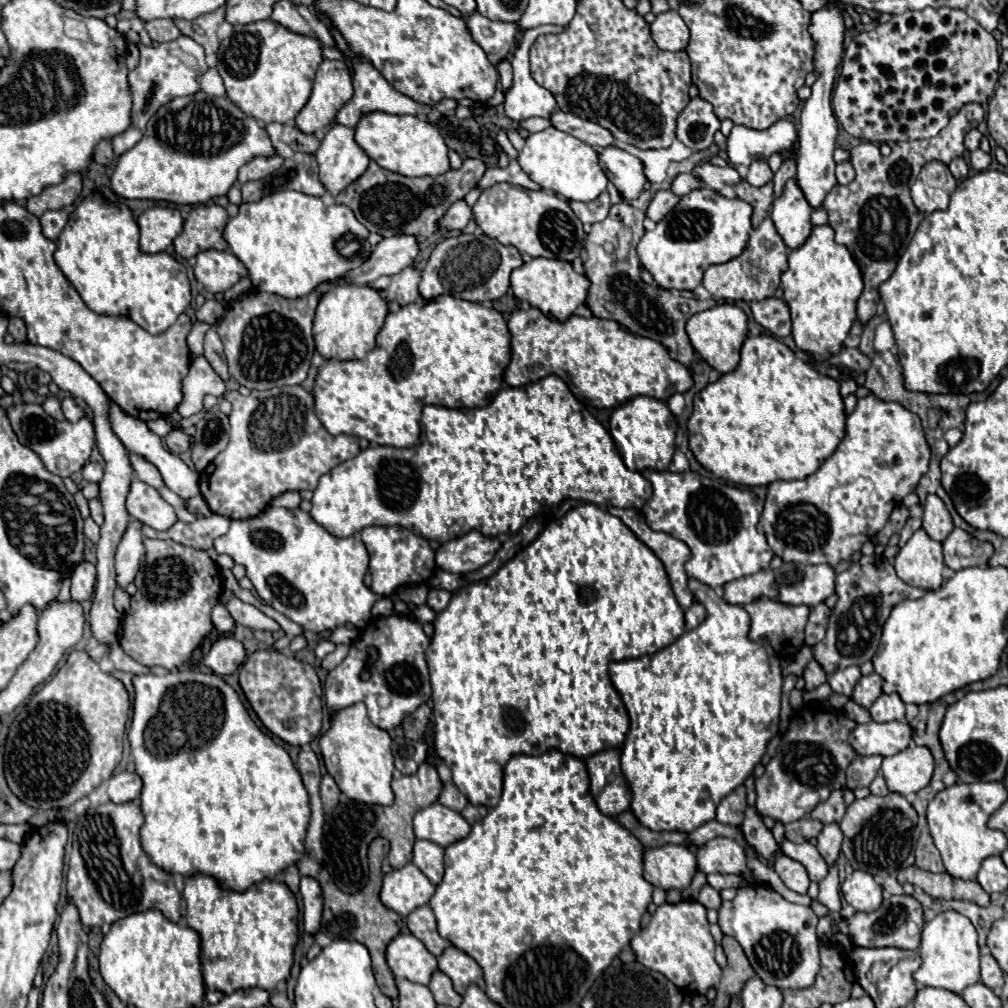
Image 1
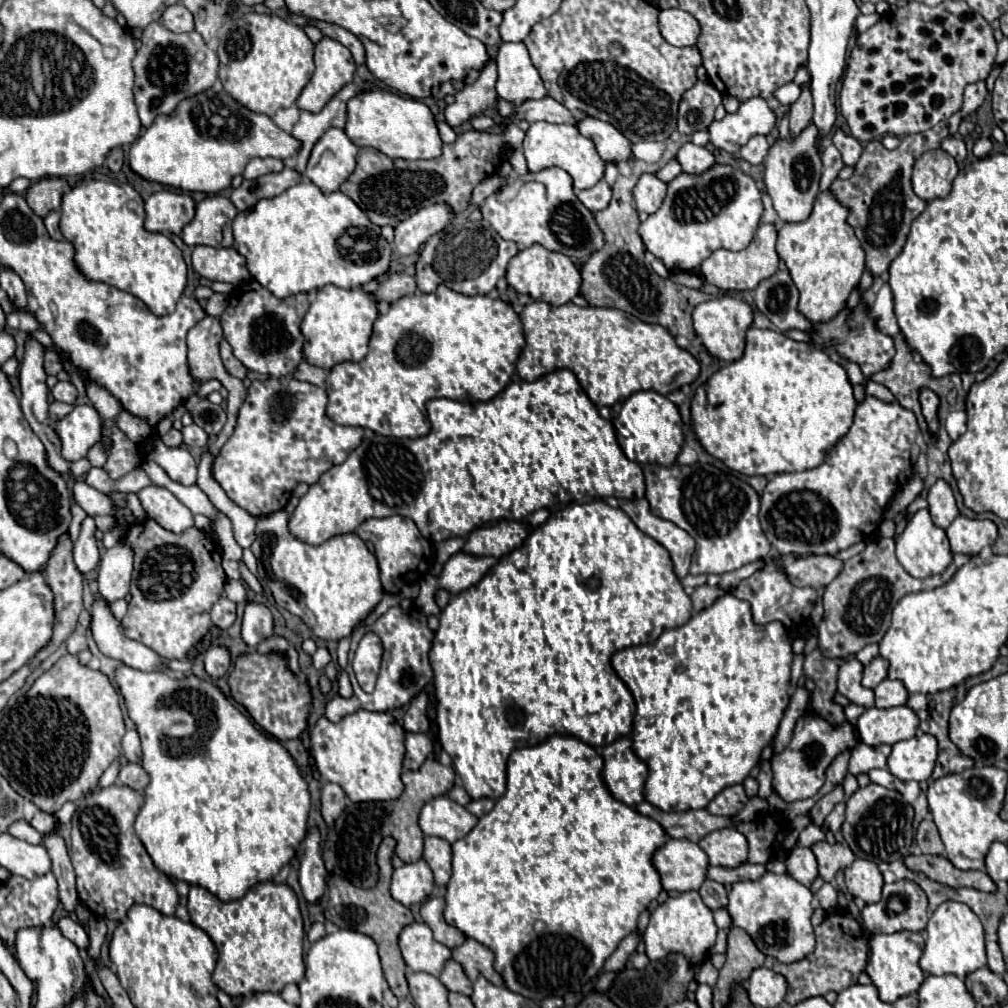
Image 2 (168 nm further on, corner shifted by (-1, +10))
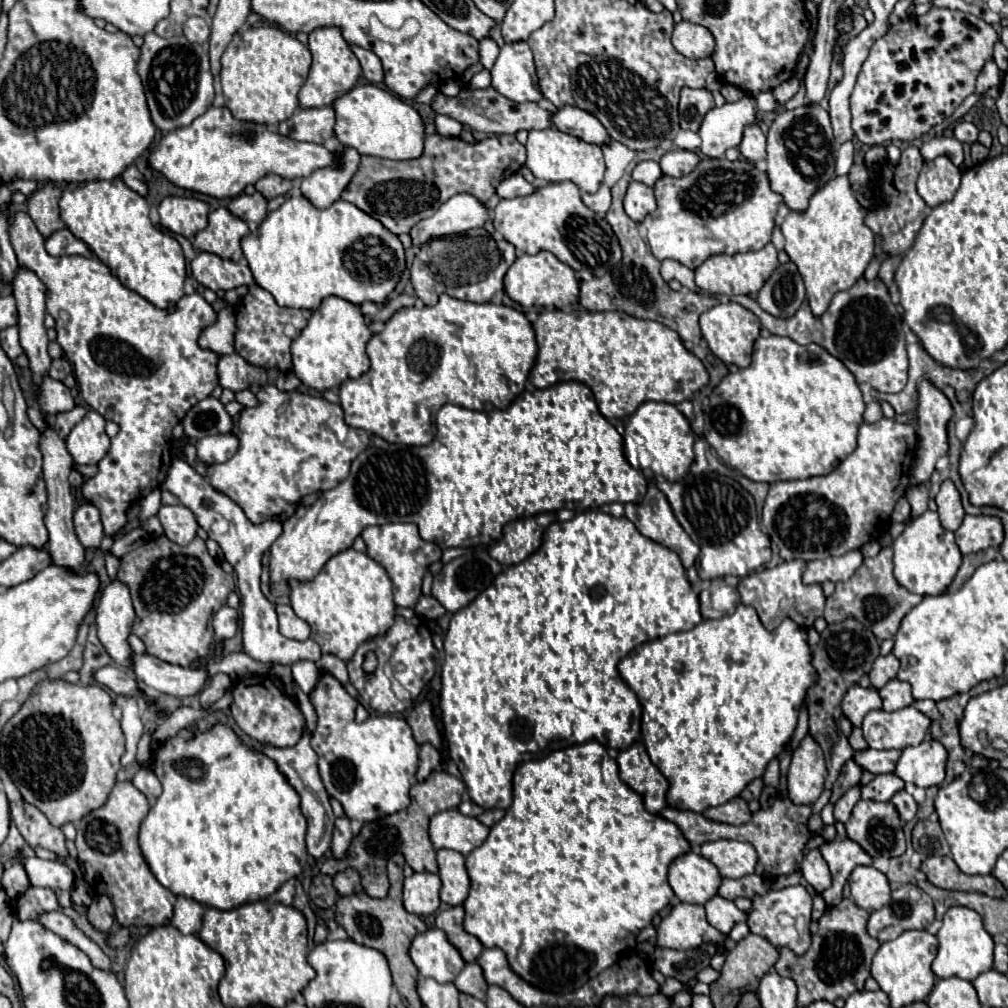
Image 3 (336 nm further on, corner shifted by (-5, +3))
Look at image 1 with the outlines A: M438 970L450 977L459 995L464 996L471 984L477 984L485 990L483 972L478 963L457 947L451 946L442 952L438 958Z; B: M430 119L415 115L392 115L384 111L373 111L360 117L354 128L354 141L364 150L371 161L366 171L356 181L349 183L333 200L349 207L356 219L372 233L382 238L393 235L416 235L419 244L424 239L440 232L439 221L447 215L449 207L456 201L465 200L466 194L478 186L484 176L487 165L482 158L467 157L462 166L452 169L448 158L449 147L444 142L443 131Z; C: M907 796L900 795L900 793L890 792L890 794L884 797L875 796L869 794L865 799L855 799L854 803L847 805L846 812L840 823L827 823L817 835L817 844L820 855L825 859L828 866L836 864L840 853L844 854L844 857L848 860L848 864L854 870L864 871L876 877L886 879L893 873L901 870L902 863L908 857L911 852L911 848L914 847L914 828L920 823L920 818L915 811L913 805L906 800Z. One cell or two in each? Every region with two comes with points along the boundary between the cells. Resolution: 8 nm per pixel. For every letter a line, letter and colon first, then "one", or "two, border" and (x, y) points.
A: one
B: two, border (371, 160), (373, 159), (384, 168), (406, 176), (437, 175), (451, 168)
C: two, border (839, 823), (839, 829), (842, 834), (841, 852)

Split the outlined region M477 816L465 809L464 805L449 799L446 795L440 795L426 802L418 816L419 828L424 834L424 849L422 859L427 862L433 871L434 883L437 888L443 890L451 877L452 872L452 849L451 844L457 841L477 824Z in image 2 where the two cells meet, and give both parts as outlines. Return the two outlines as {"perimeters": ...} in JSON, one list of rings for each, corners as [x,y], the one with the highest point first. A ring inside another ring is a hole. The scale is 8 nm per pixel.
{"perimeters":[[[[447,794],[426,802],[418,816],[424,836],[439,837],[450,844],[465,837],[477,820],[477,816],[467,811],[464,805],[449,799]]],[[[424,836],[422,859],[431,867],[437,888],[443,890],[452,872],[451,844],[439,837]]]]}

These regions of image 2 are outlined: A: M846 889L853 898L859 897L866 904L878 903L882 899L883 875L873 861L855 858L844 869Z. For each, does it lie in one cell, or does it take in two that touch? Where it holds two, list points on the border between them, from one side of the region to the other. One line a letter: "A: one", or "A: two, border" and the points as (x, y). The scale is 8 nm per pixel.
A: one

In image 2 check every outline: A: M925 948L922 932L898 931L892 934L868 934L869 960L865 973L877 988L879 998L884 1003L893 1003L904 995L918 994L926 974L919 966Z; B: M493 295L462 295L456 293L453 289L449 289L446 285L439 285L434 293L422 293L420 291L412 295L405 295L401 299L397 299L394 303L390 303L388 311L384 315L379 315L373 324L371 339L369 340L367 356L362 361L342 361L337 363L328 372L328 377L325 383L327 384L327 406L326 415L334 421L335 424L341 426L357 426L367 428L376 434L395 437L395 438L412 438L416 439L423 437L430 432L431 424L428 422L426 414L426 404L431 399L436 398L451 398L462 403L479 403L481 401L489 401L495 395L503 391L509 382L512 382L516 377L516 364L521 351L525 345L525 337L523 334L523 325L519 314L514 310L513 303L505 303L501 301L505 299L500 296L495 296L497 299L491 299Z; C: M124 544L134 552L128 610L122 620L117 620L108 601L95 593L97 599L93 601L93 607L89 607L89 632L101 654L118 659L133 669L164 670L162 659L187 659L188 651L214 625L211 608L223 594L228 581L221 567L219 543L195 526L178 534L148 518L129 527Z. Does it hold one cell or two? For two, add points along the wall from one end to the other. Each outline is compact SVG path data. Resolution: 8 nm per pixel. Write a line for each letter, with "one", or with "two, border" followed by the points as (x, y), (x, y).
A: one
B: one
C: two, border (120, 620), (123, 633), (127, 637), (142, 642), (162, 658)

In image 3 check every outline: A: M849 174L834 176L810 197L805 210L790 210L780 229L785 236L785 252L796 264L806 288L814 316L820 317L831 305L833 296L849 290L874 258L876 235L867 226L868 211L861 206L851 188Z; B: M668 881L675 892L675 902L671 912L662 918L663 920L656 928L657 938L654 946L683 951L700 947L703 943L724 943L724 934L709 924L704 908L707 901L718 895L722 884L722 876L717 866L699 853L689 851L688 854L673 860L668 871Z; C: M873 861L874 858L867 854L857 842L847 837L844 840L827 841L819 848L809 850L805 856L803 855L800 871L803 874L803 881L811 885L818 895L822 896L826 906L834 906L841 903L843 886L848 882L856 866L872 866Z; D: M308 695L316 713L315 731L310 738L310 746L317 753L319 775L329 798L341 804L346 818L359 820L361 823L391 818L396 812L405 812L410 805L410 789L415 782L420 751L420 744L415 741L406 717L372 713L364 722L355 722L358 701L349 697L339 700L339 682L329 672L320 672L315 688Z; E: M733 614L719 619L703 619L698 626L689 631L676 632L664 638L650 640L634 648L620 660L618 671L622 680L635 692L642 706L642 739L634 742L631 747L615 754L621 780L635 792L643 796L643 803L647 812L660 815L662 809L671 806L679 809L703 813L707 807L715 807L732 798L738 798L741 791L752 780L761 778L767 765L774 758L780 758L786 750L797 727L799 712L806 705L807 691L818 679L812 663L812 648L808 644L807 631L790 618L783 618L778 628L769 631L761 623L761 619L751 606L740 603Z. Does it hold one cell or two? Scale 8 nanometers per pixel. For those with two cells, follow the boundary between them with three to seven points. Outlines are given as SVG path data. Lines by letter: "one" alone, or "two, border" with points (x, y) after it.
A: one
B: two, border (675, 900), (689, 903), (703, 905)
C: two, border (819, 848), (831, 875), (831, 883), (820, 894)
D: one
E: two, border (641, 739), (648, 758), (669, 784), (666, 792), (666, 802), (668, 805)

